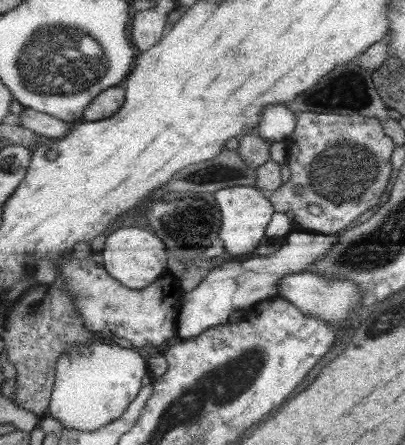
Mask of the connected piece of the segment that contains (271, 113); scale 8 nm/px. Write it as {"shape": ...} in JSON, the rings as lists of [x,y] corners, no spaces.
{"shape":[[[272,104],[260,112],[260,120],[253,133],[268,142],[283,141],[296,127],[296,115],[285,104]]]}

